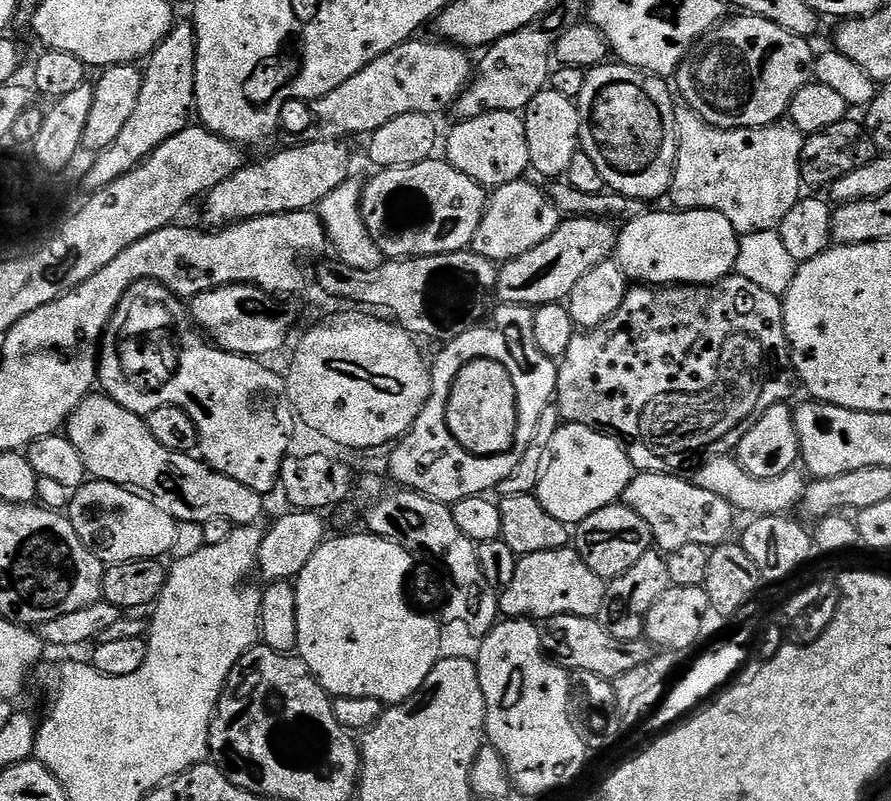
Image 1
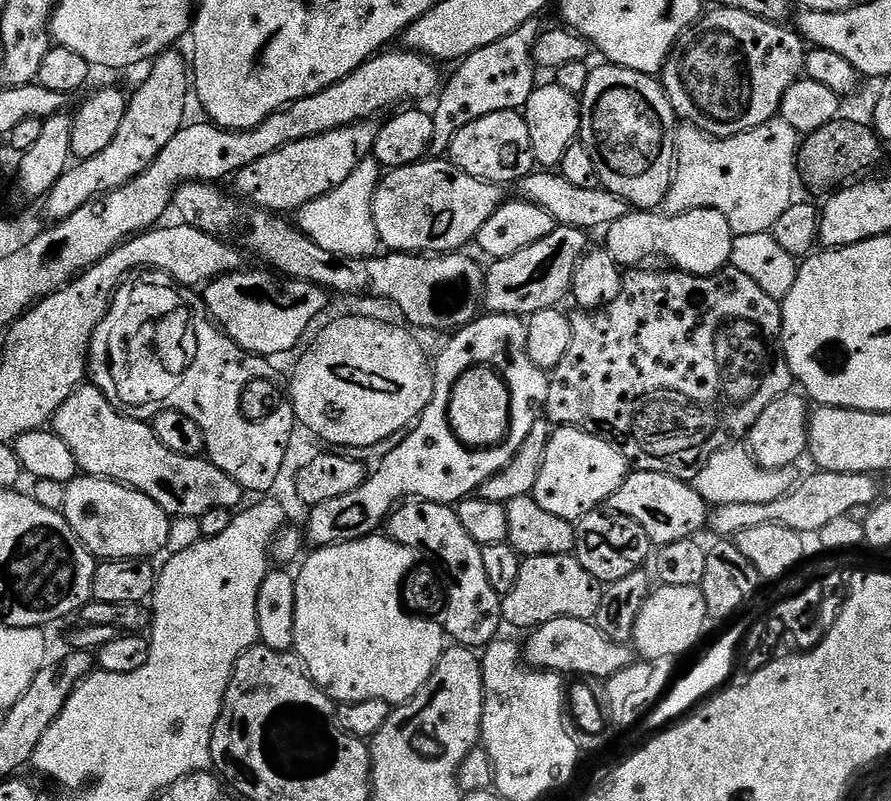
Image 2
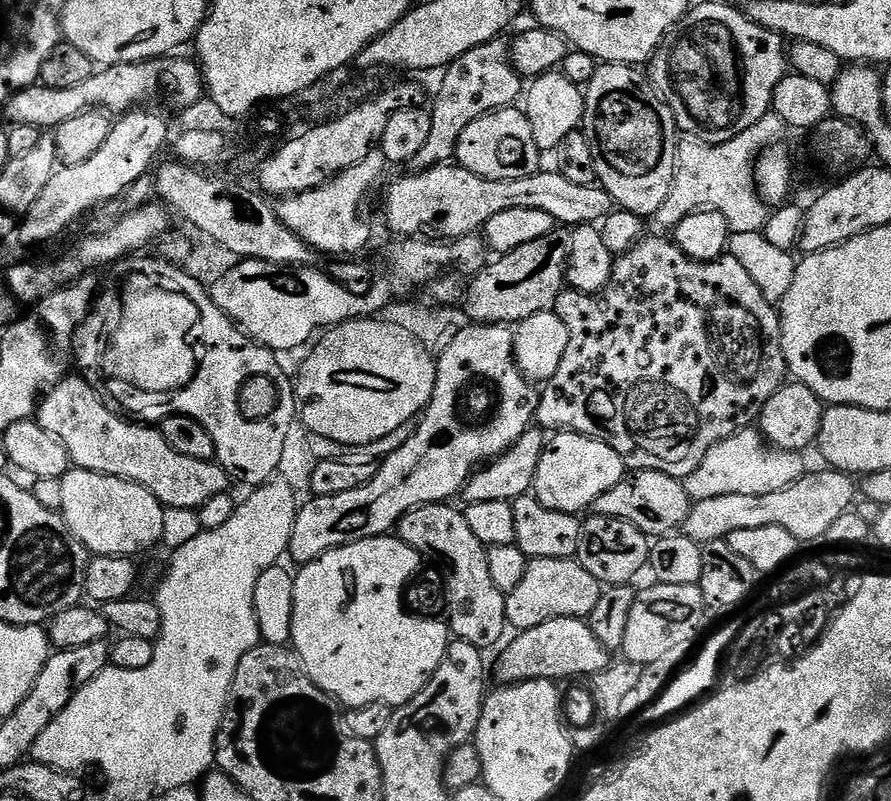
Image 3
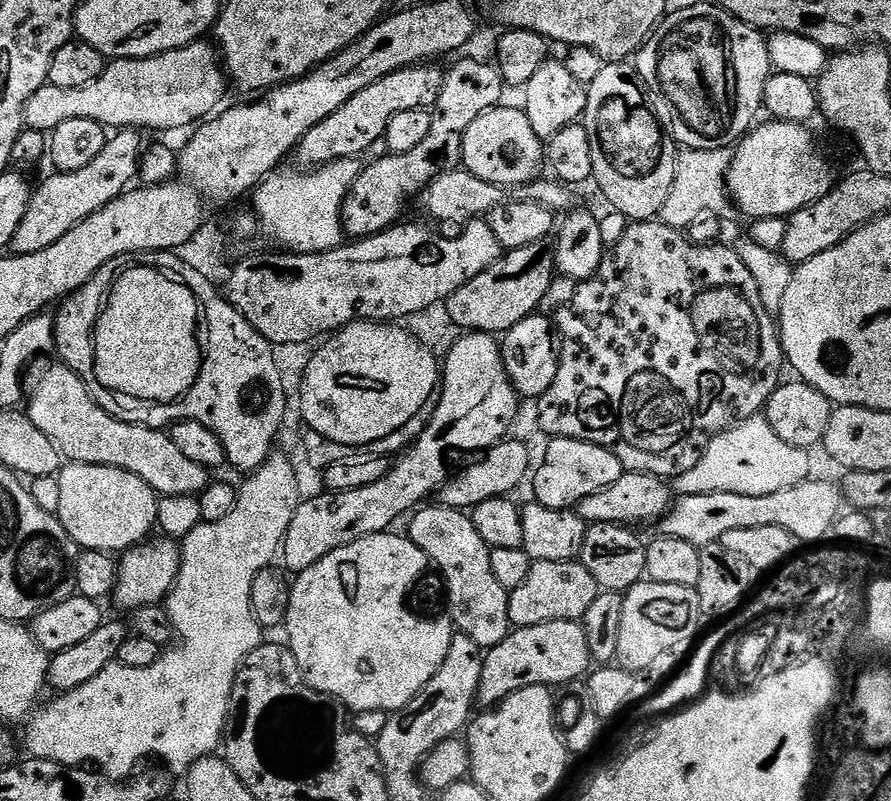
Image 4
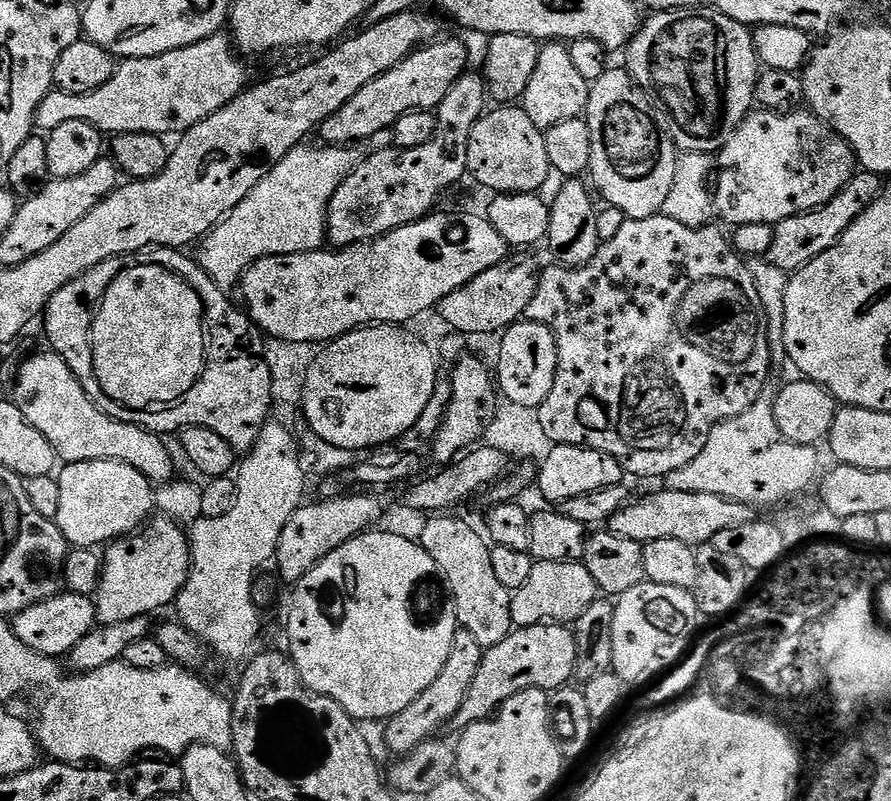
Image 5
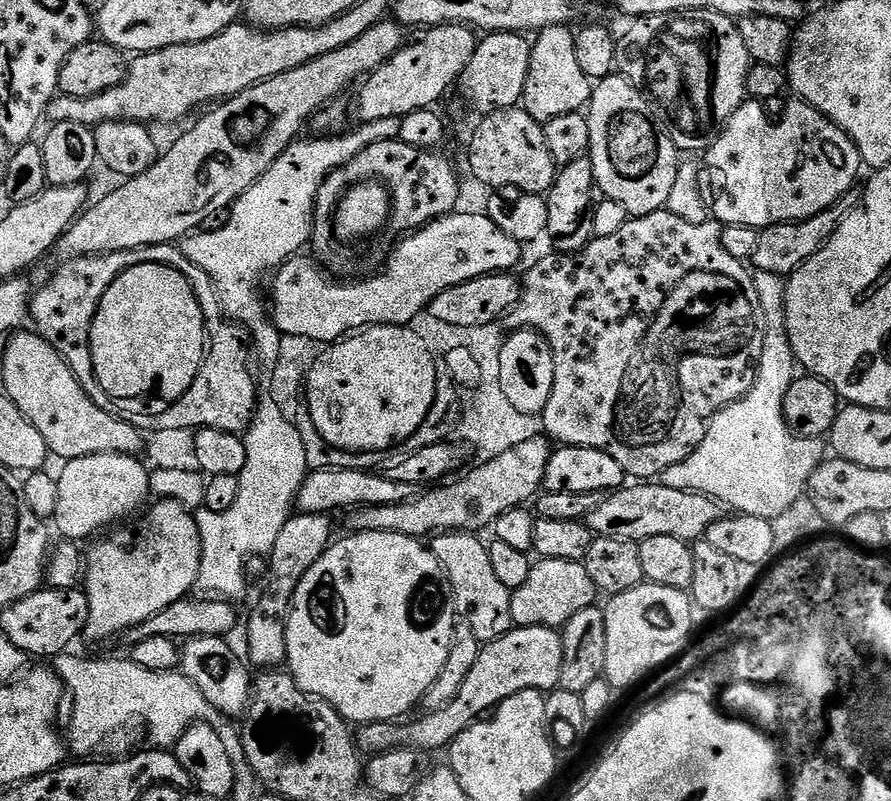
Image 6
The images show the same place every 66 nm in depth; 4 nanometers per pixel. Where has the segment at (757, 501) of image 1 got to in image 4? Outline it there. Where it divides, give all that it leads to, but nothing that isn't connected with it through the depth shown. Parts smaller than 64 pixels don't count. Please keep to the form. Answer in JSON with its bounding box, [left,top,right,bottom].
[674,415,809,497]

